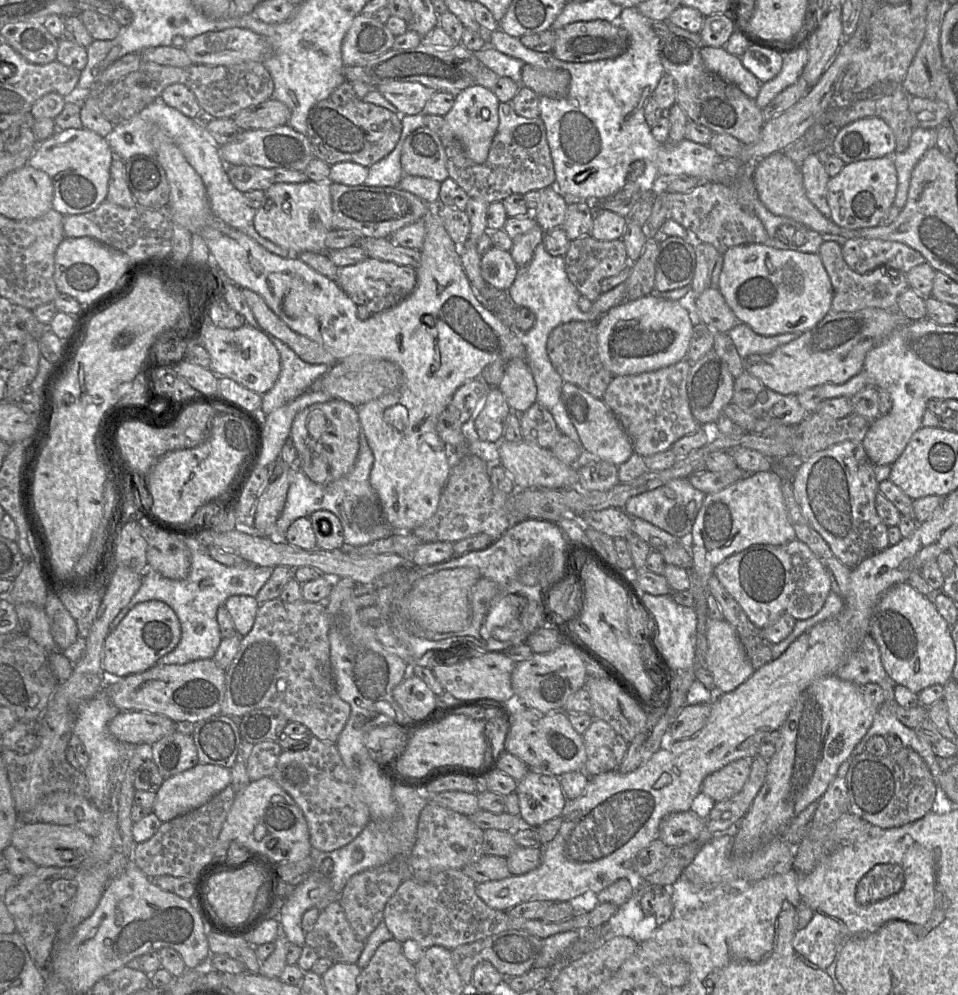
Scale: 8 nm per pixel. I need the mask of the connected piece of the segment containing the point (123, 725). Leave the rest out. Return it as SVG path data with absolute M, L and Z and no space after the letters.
M120 711L108 724L109 732L120 742L152 745L176 730L169 717L145 711Z

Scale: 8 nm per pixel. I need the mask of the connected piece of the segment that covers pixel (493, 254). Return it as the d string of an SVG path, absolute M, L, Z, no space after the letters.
M491 247L481 256L483 279L500 291L508 291L516 278L518 268L509 251Z

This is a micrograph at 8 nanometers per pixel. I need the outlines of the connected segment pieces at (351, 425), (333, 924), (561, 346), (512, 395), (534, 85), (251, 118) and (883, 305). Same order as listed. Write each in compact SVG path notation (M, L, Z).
M331 399L304 408L295 416L290 430L290 439L297 451L295 467L317 484L343 477L354 466L359 450L359 432L357 408L346 401Z
M339 901L331 902L320 915L313 928L306 932L305 944L313 948L320 958L330 958L334 962L357 963L365 943L357 939Z
M570 321L555 327L548 336L546 351L563 382L575 384L597 399L603 398L614 376L599 357L597 321Z
M523 358L507 362L497 387L514 412L523 413L536 402L537 386L530 367Z
M525 64L522 67L522 85L532 89L538 96L547 96L560 99L568 94L571 76L565 69L544 69L538 66Z
M270 99L240 110L232 119L242 130L267 130L288 124L291 112L279 100Z
M823 242L818 254L833 288L831 312L856 312L865 308L893 309L899 295L909 288L906 274L881 266L871 272L859 274L845 262L842 247L836 242Z

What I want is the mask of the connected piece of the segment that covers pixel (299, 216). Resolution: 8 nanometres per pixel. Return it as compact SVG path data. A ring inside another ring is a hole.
M329 182L276 183L265 191L265 202L257 209L254 227L258 234L298 256L310 251L326 254L325 244L332 226L332 198Z

